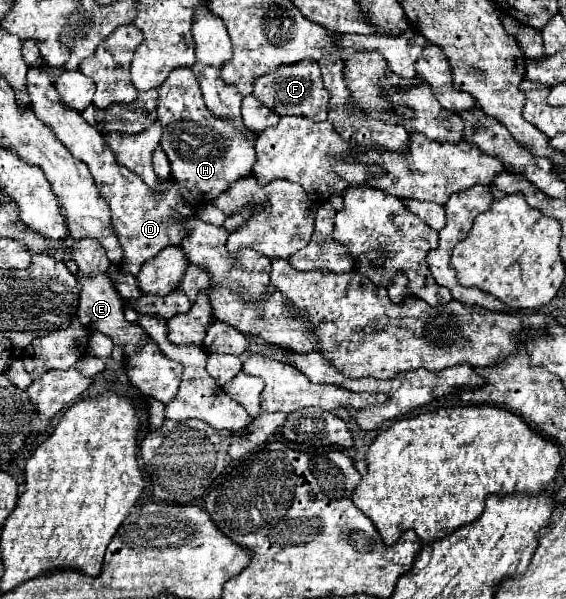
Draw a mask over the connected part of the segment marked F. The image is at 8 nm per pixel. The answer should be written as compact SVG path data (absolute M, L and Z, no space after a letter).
M304 60L302 64L292 64L286 68L278 68L278 72L270 72L254 82L254 96L270 106L280 116L306 116L310 120L324 122L328 114L328 90L322 84L322 74L316 62Z

